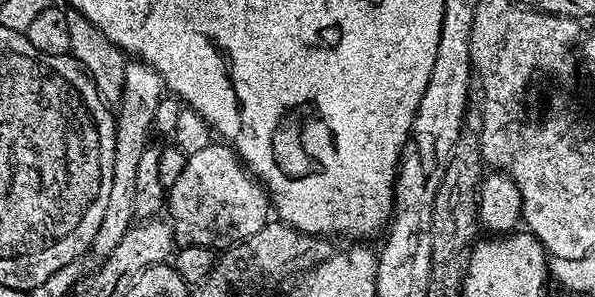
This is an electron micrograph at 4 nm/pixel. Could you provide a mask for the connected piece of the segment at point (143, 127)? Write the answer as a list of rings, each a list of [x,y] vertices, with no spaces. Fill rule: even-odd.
[[[137,59],[131,60],[124,71],[124,91],[120,103],[116,106],[116,124],[114,127],[114,162],[112,163],[112,192],[108,195],[108,207],[104,211],[104,223],[100,223],[100,231],[96,231],[96,239],[88,250],[89,256],[105,259],[112,255],[116,243],[124,239],[136,218],[132,211],[134,196],[136,195],[136,174],[140,163],[140,155],[148,147],[153,120],[156,116],[158,100],[163,96],[164,86],[160,75],[150,65]]]

